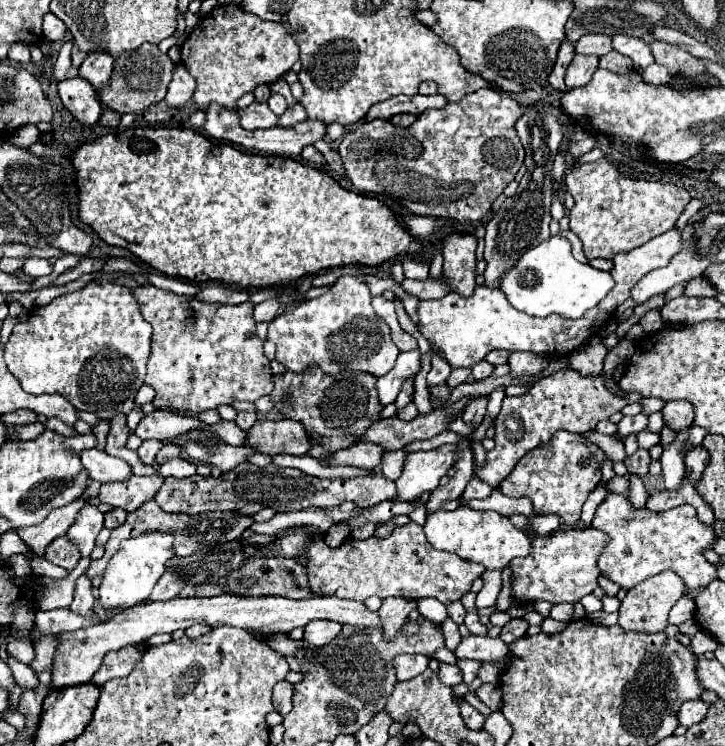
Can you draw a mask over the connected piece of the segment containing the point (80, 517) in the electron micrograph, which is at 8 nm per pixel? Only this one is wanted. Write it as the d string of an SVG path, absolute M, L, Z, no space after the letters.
M85 504L77 512L75 524L69 528L67 536L71 536L71 540L75 540L75 544L81 550L81 556L89 556L101 528L103 528L103 512L95 504Z

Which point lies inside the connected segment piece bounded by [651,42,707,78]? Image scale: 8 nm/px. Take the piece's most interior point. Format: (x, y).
(678, 61)

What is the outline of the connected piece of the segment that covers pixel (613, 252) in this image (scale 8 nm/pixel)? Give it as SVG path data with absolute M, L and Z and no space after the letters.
M607 158L573 166L565 180L567 190L575 200L575 206L569 210L569 230L579 236L587 260L613 260L619 252L637 248L639 244L675 228L677 218L691 200L691 194L685 188L629 178Z

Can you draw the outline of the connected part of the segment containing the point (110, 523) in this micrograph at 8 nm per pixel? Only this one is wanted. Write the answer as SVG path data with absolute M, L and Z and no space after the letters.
M113 508L111 512L105 514L105 528L109 528L109 530L117 528L125 522L125 518L127 518L127 512L123 508Z

